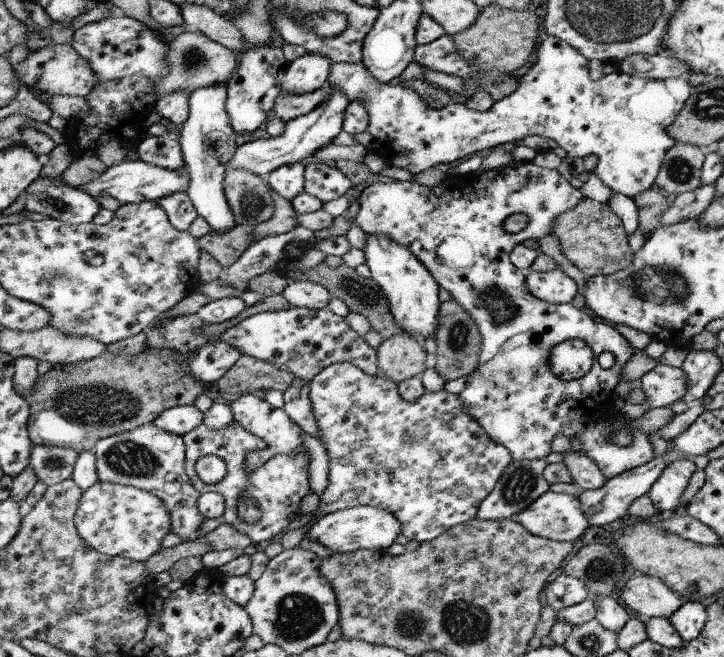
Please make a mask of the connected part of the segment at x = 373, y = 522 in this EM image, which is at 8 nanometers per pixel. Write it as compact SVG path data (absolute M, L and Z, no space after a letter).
M356 505L344 510L318 515L316 521L305 533L305 535L316 543L330 549L331 551L357 551L366 549L371 552L383 551L395 543L400 534L399 522L388 511L371 507L370 505Z

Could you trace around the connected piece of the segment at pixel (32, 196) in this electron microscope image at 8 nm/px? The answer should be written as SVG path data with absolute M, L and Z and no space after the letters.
M39 176L21 194L24 209L71 225L91 223L101 208L82 188L67 186L59 180Z

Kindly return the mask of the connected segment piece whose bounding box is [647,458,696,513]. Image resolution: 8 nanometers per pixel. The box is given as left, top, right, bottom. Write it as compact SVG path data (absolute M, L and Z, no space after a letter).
M679 458L667 464L659 474L659 478L647 491L653 506L660 512L670 513L679 504L681 505L681 494L683 494L686 480L691 477L695 469L693 461L685 458Z

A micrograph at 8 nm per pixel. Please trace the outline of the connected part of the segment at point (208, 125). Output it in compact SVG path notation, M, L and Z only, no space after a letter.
M225 84L204 87L195 90L188 98L188 118L179 126L177 140L188 173L188 186L185 193L194 205L198 217L216 233L230 230L235 224L228 202L225 198L224 180L225 164L231 160L235 150L236 135L230 128L224 110L226 100Z

